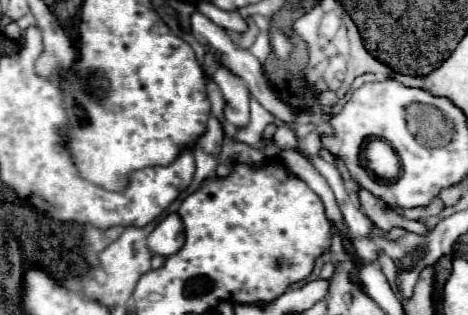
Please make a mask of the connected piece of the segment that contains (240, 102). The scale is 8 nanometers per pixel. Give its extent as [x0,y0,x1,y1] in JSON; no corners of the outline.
[212,68,250,128]

